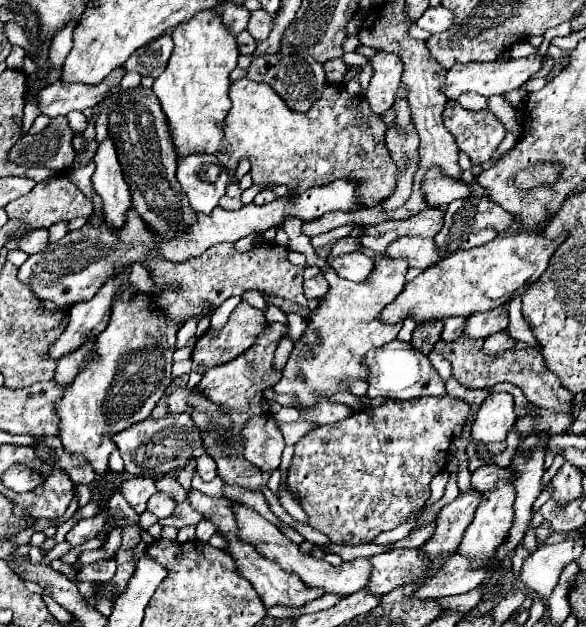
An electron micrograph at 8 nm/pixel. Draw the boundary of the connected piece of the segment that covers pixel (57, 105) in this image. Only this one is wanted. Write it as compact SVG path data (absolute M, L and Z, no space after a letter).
M118 67L98 85L64 85L56 81L38 93L38 109L48 117L68 115L74 109L86 111L100 103L114 87L120 87L124 75L126 69Z

